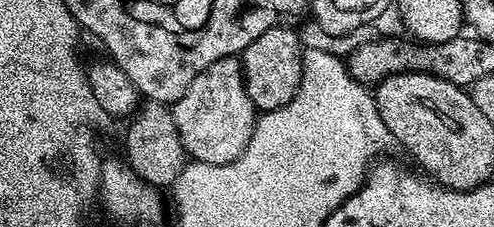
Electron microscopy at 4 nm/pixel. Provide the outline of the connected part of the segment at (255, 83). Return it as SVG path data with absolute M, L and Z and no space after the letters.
M277 25L274 29L264 31L260 39L256 39L240 54L244 87L248 93L248 99L259 114L284 107L293 99L300 87L304 45L298 42L294 32L293 28Z

